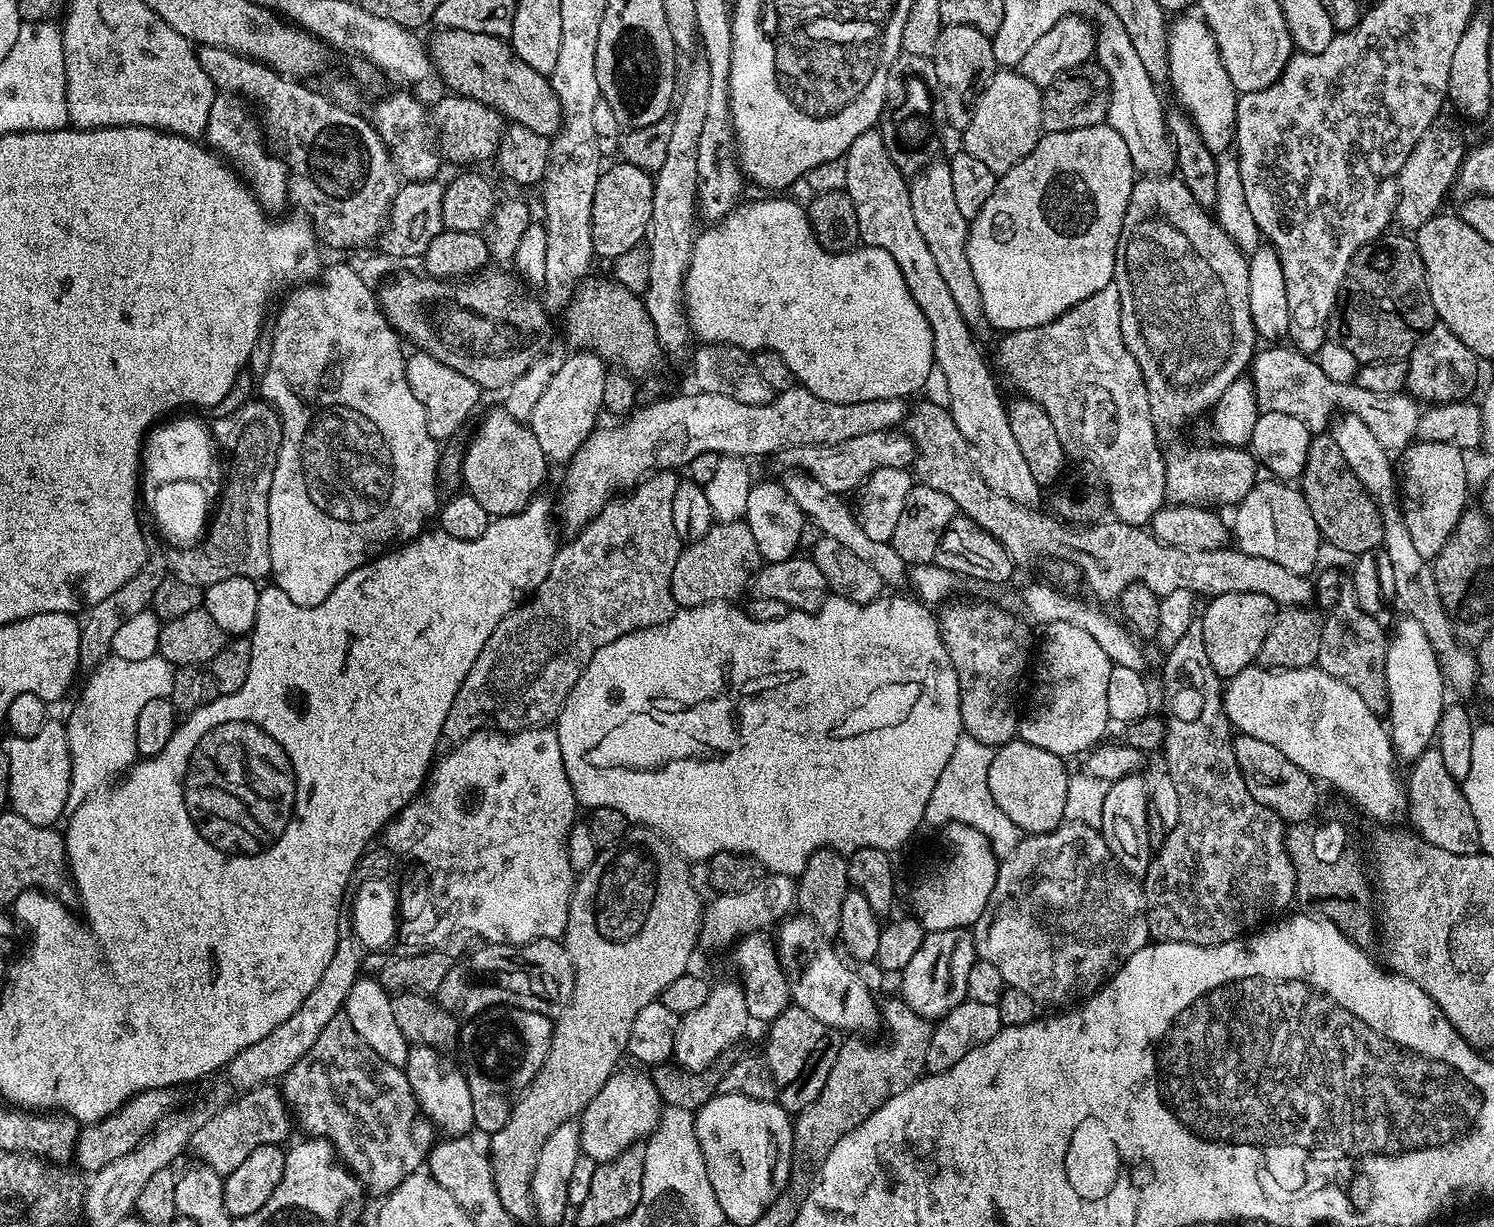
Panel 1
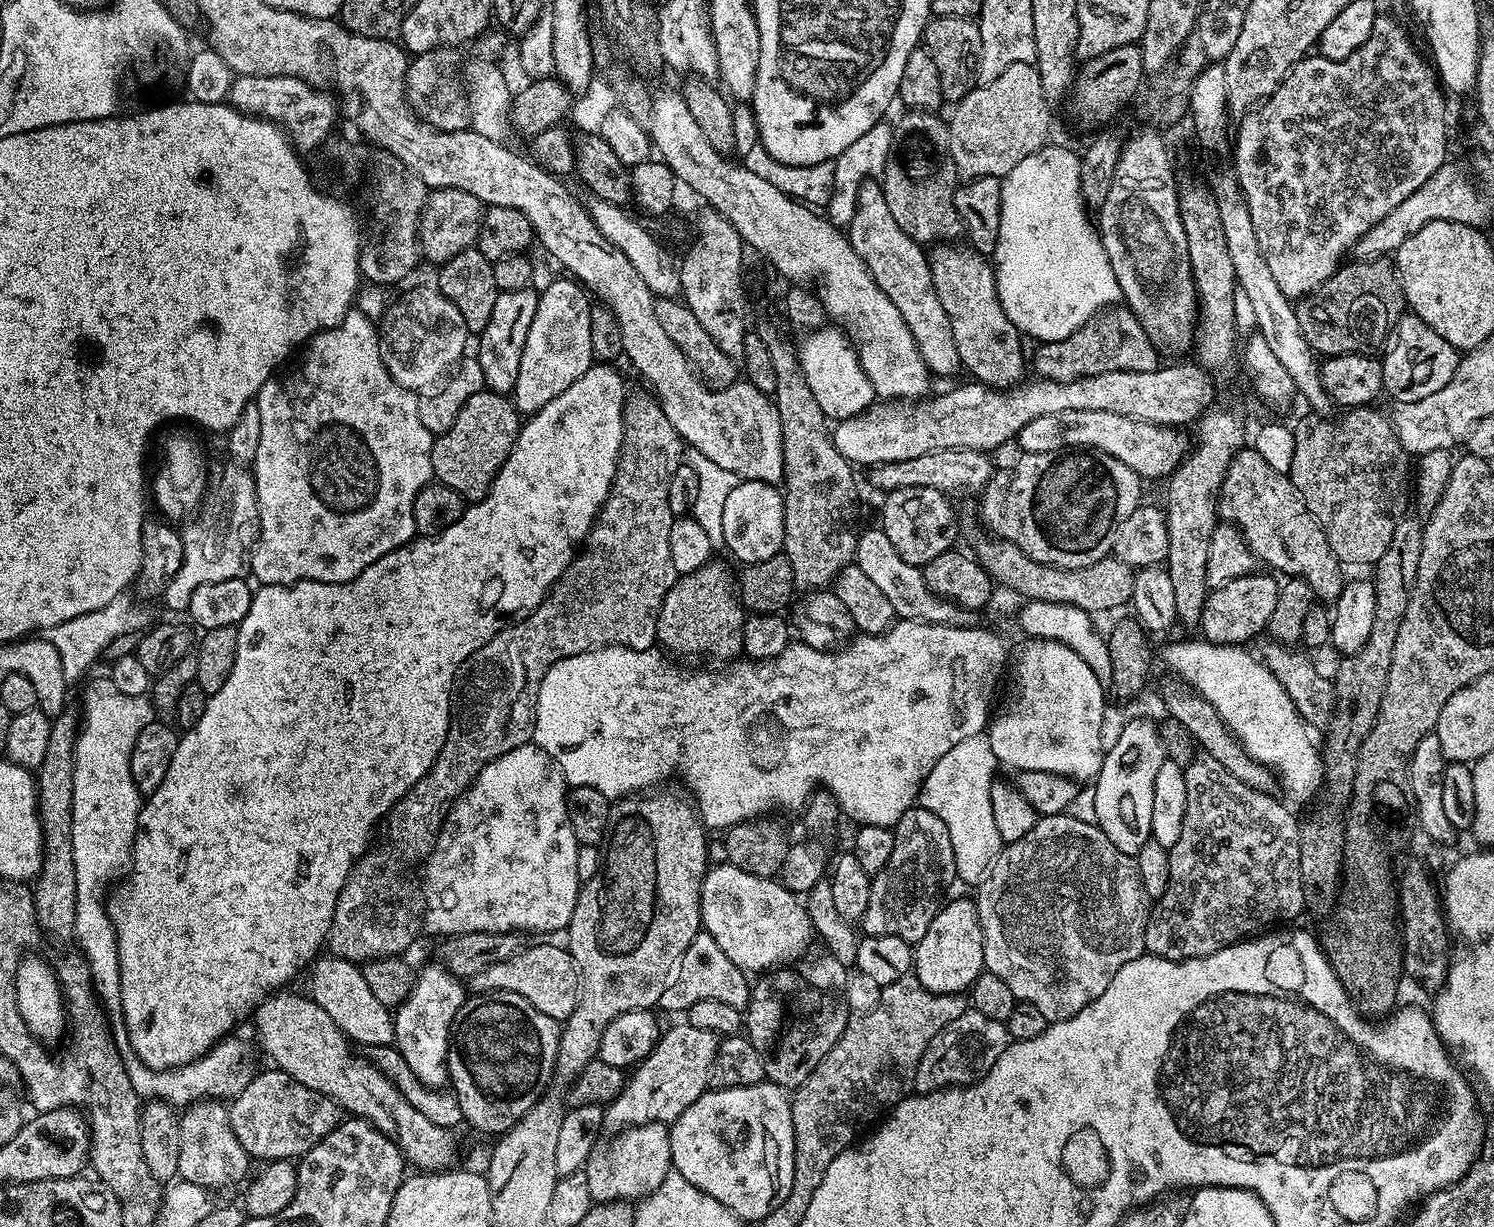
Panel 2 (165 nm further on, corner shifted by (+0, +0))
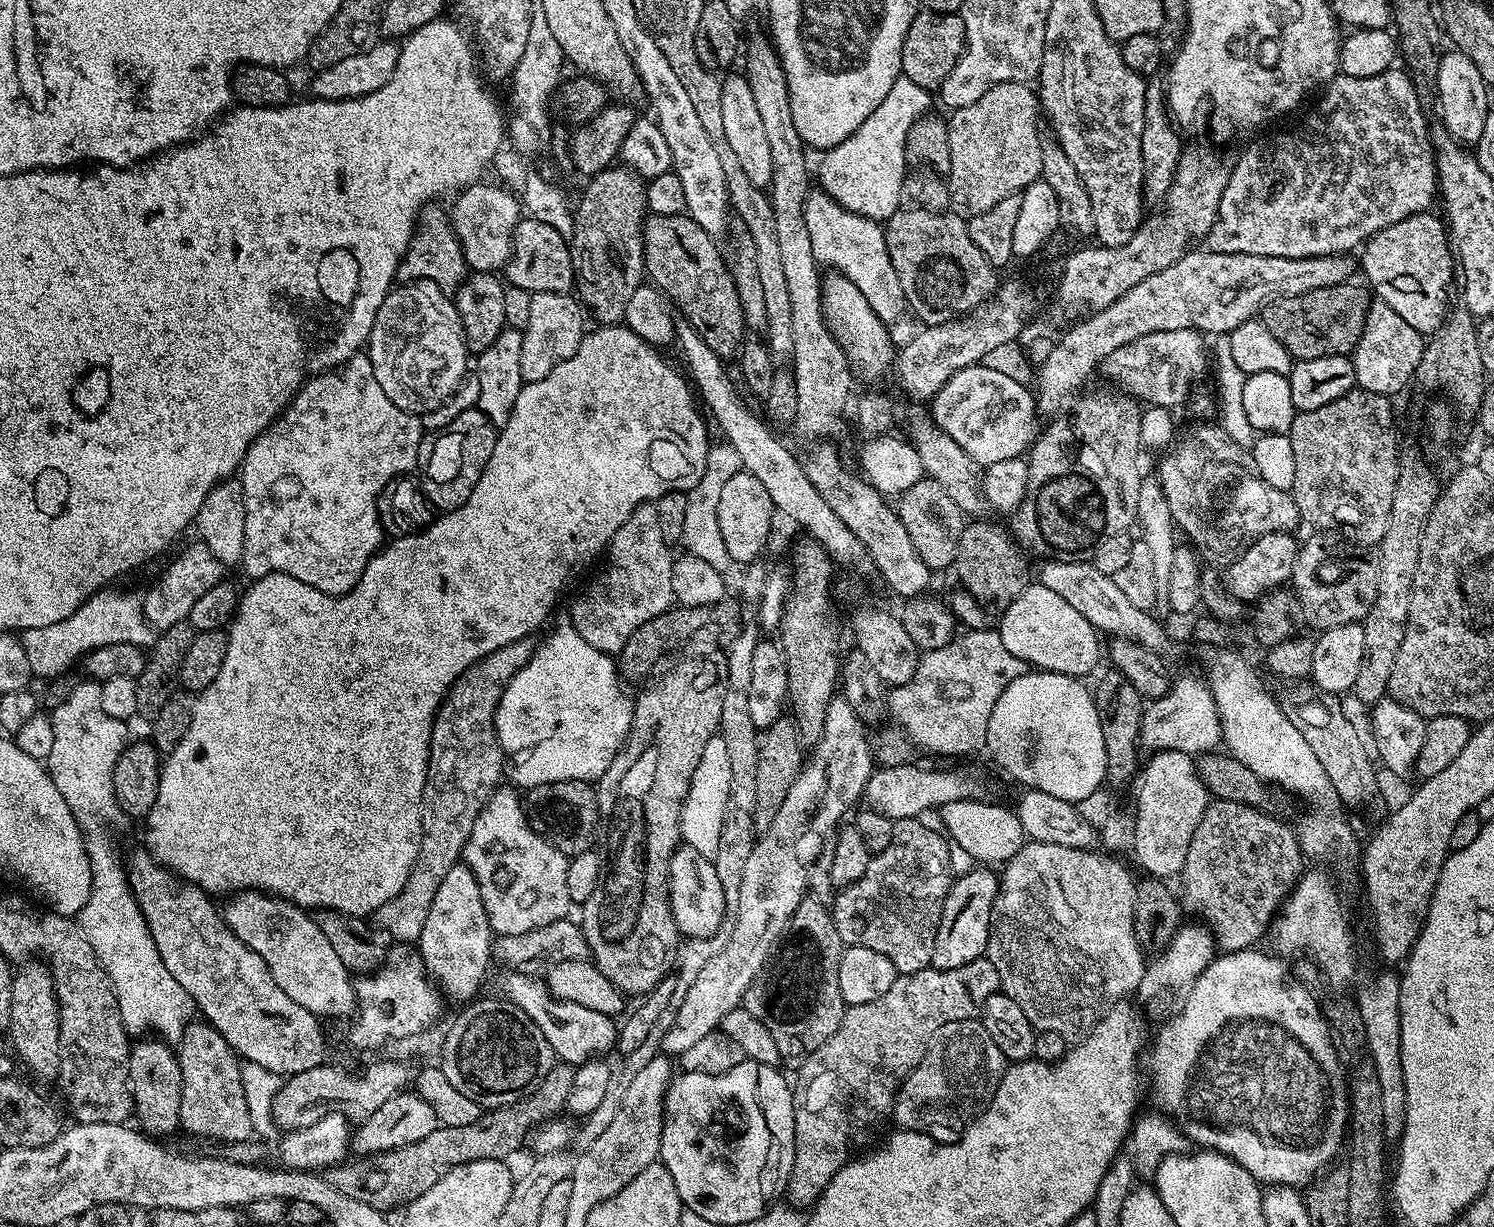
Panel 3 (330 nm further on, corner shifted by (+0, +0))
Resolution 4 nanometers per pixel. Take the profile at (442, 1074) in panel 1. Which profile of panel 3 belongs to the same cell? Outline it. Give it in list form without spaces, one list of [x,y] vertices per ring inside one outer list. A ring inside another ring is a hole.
[[[457,862],[450,874],[442,878],[442,886],[438,886],[434,902],[430,902],[426,926],[422,926],[418,951],[424,968],[447,995],[449,992],[454,999],[464,1000],[460,1002],[471,1001],[488,972],[488,964],[493,963],[493,939],[486,906],[482,902],[482,890],[478,890],[478,882],[467,864]]]

